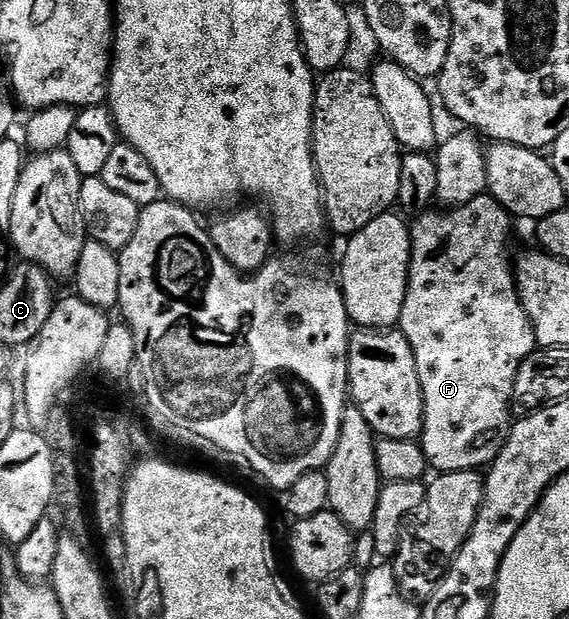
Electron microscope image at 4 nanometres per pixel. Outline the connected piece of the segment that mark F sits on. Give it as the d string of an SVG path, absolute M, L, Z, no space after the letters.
M487 193L461 207L429 209L417 219L420 220L410 227L412 256L398 330L410 341L410 349L414 349L418 381L424 394L424 429L418 442L433 472L480 471L496 460L508 439L516 374L522 361L538 347L516 291L510 255L508 259L508 238L512 235L514 219Z

